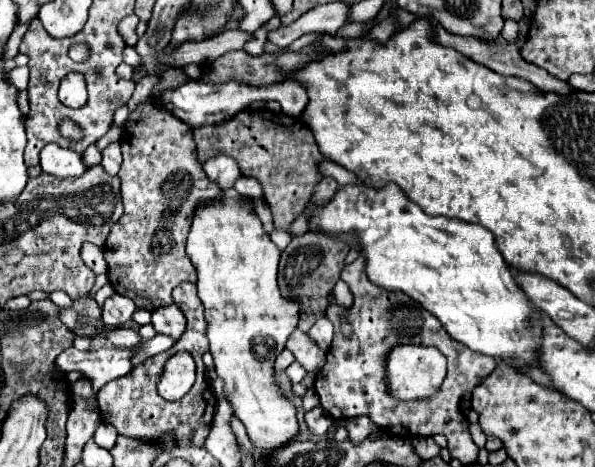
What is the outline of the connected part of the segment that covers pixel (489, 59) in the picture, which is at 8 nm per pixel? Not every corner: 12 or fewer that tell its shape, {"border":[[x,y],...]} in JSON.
{"border":[[437,26],[437,42],[503,76],[519,76],[555,94],[567,82],[527,62],[513,44],[485,44]]}

